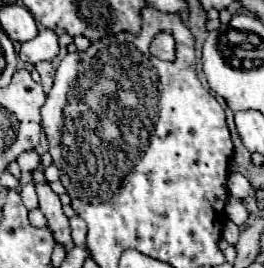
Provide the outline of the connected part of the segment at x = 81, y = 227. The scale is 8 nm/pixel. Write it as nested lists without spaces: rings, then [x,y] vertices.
[[[73,216],[73,218],[69,218],[69,224],[71,224],[71,236],[73,236],[75,246],[83,246],[85,244],[85,234],[87,234],[85,222],[81,218]]]

